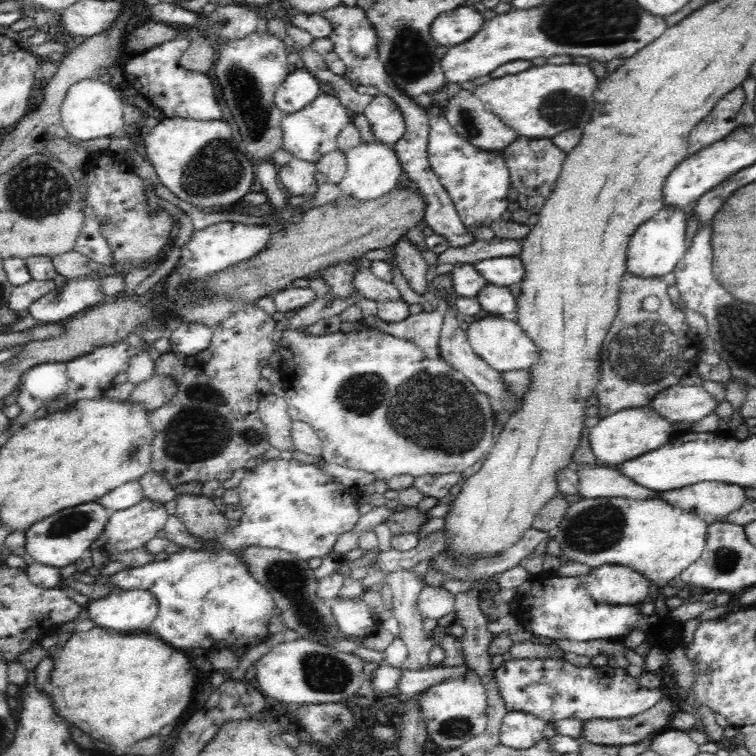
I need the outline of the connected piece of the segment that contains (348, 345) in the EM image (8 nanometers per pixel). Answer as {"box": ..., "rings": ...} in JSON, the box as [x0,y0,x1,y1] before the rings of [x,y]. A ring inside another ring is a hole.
{"box":[274,326,494,479],"rings":[[[368,326],[362,330],[352,330],[350,332],[338,331],[326,335],[306,334],[306,328],[296,328],[296,330],[284,330],[282,338],[275,346],[274,352],[279,352],[282,363],[279,368],[283,382],[284,398],[288,403],[288,414],[293,420],[300,420],[309,424],[323,442],[323,452],[321,458],[330,463],[338,464],[347,468],[358,469],[374,474],[377,479],[390,479],[402,474],[410,474],[414,479],[424,474],[450,474],[450,472],[462,472],[476,462],[481,460],[486,454],[492,451],[494,441],[494,400],[488,395],[480,392],[470,379],[459,370],[452,368],[444,359],[432,360],[426,353],[409,340],[392,336],[390,333],[382,332],[378,328],[372,330]]]}

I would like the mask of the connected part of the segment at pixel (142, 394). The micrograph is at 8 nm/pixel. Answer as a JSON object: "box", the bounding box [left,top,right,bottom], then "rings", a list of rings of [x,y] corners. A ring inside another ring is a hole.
{"box":[127,375,178,412],"rings":[[[152,375],[148,380],[138,383],[127,400],[148,405],[150,412],[156,410],[178,392],[178,381],[171,376]]]}

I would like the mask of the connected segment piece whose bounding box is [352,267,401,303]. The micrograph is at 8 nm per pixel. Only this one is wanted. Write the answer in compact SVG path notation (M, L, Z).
M360 268L354 272L354 287L361 296L377 301L378 303L390 300L400 300L400 292L396 286L388 281L378 278L371 268Z

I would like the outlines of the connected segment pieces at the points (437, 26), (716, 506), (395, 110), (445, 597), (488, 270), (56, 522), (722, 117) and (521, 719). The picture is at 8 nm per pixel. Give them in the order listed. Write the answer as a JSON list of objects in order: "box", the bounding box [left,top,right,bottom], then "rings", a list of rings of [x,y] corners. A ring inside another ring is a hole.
[{"box":[430,6,484,47],"rings":[[[462,6],[443,13],[430,26],[431,36],[445,47],[463,44],[484,26],[484,16],[475,7]]]},{"box":[662,481,746,518],"rings":[[[703,481],[662,494],[663,502],[702,518],[709,514],[713,517],[728,516],[744,506],[746,500],[744,487],[721,481]]]},{"box":[365,95,405,145],"rings":[[[376,95],[366,105],[365,116],[376,141],[393,145],[405,133],[405,122],[397,104],[386,95]]]},{"box":[417,584,455,620],"rings":[[[426,584],[425,588],[419,593],[417,608],[423,618],[440,620],[442,616],[455,611],[455,595],[444,590],[444,588],[434,588]]]},{"box":[472,257,524,287],"rings":[[[519,257],[490,258],[472,265],[489,284],[508,287],[510,284],[522,284],[524,280],[524,265]]]},{"box":[25,502,108,568],"rings":[[[96,502],[80,504],[76,507],[54,511],[52,516],[44,517],[43,520],[35,521],[26,530],[25,549],[27,557],[34,563],[62,568],[71,566],[86,550],[94,549],[97,538],[103,536],[104,529],[108,524],[106,508]]]},{"box":[688,86,746,156],"rings":[[[742,86],[727,92],[712,108],[708,116],[700,120],[689,134],[688,156],[728,136],[736,127],[735,121],[746,102]]]},{"box":[499,712,547,751],"rings":[[[508,712],[502,718],[499,732],[500,743],[504,746],[525,751],[543,738],[547,722],[528,713]]]}]

